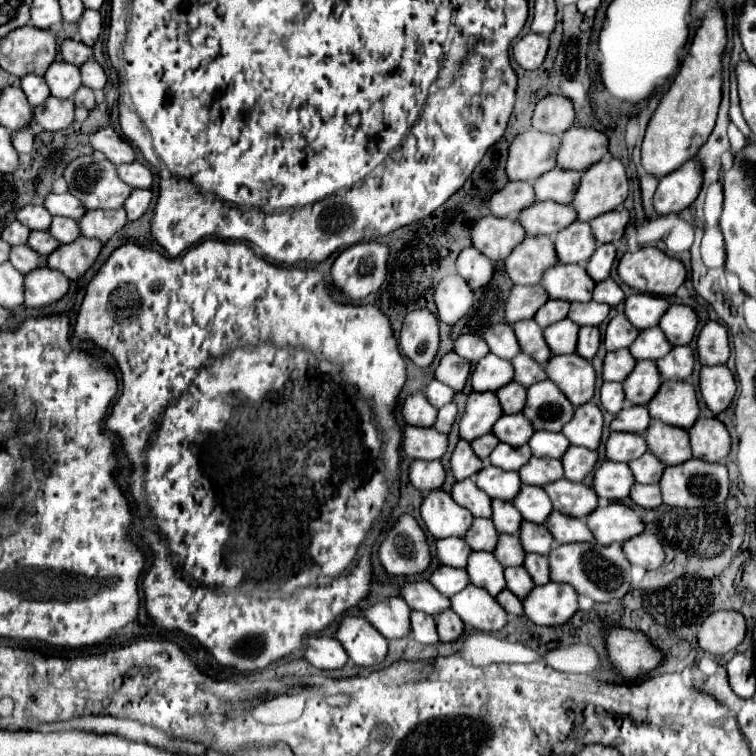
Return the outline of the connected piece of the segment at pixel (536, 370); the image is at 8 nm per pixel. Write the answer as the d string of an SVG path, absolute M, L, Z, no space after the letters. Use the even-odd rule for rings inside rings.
M518 354L510 362L514 366L514 380L518 384L524 384L524 388L528 388L528 386L546 378L544 368L534 358L530 358L526 354Z

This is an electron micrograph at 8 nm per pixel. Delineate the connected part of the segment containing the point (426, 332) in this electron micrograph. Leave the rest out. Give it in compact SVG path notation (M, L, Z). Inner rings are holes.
M422 308L406 314L400 330L400 350L416 366L426 368L432 364L438 352L438 320L436 316Z

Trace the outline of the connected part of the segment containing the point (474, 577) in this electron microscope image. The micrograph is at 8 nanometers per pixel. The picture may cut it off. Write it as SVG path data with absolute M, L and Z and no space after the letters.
M472 552L472 556L468 556L468 564L466 564L466 572L472 584L484 588L488 594L496 596L504 586L504 566L496 564L496 558L492 552Z

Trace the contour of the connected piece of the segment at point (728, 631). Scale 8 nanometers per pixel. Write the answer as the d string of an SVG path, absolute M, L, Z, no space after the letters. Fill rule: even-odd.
M722 610L710 614L702 622L698 630L698 644L702 650L714 656L724 656L734 652L734 648L742 642L744 634L746 634L744 616L738 612Z

